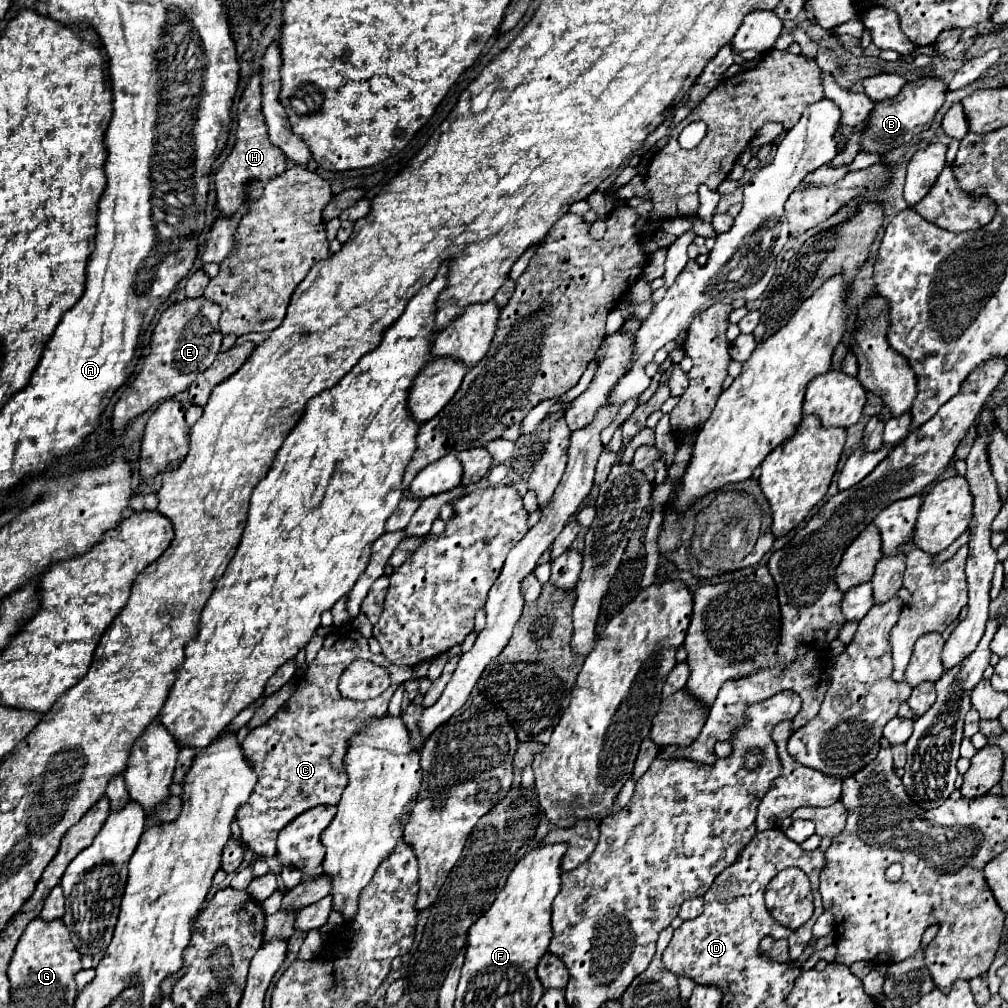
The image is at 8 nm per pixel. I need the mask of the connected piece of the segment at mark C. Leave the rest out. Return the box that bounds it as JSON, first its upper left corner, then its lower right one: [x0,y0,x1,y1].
[236,635,412,857]

